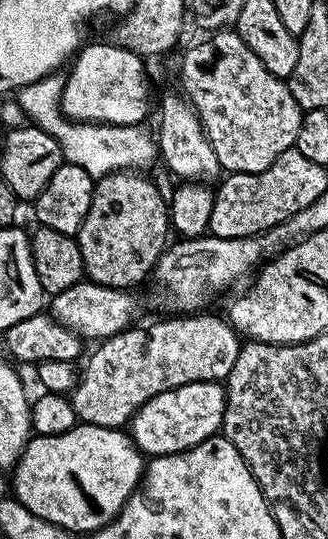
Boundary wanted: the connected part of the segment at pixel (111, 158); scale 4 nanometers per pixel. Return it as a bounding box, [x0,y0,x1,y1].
[18,73,158,177]

